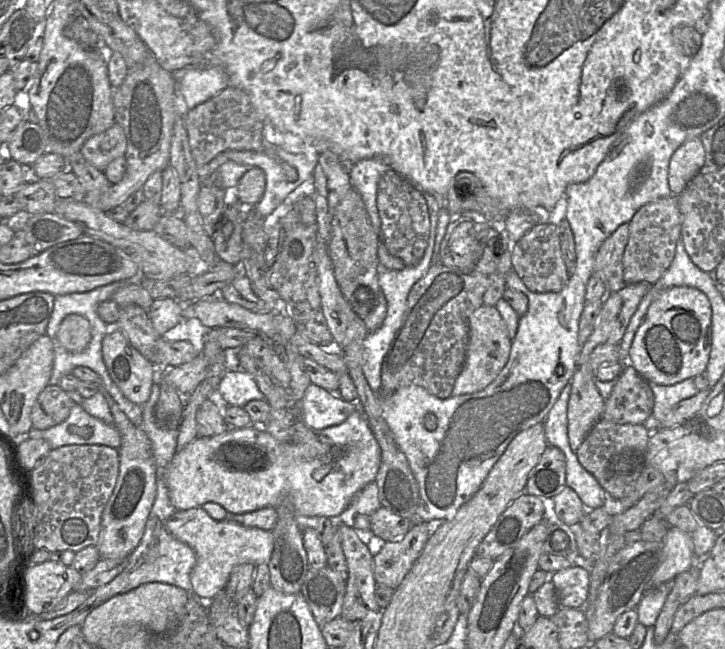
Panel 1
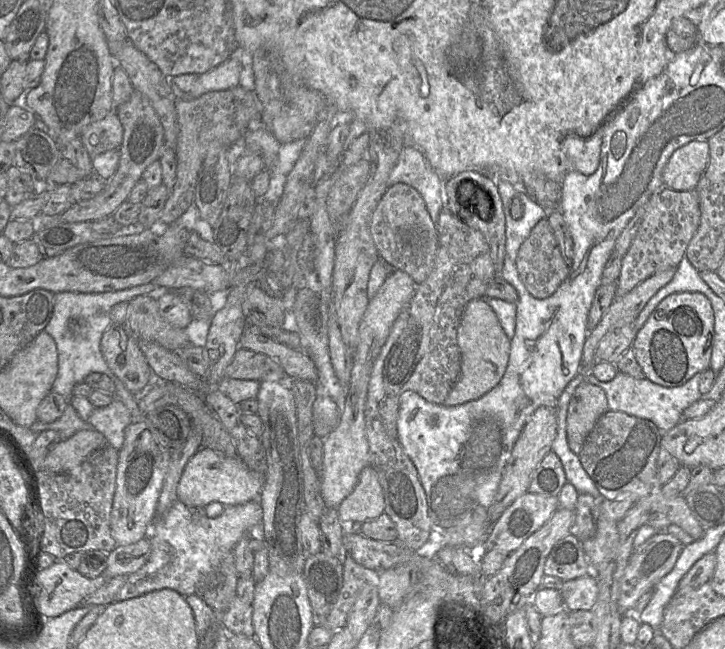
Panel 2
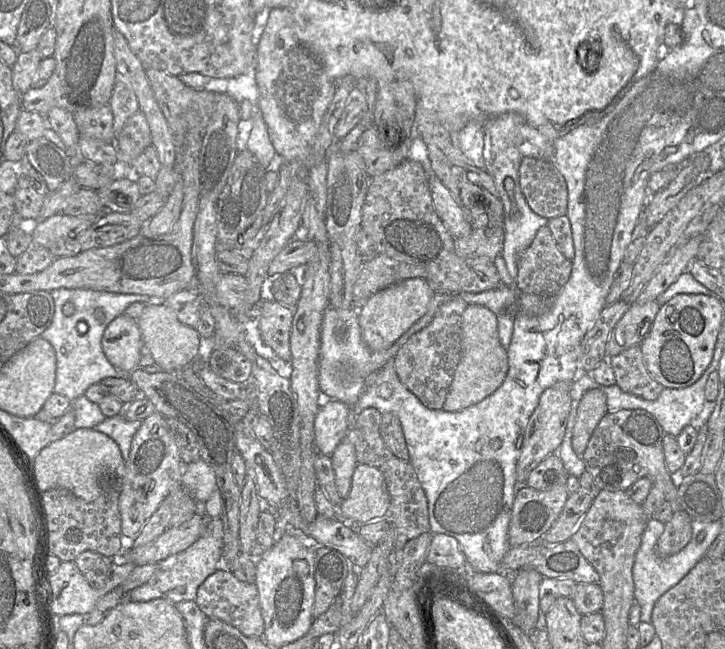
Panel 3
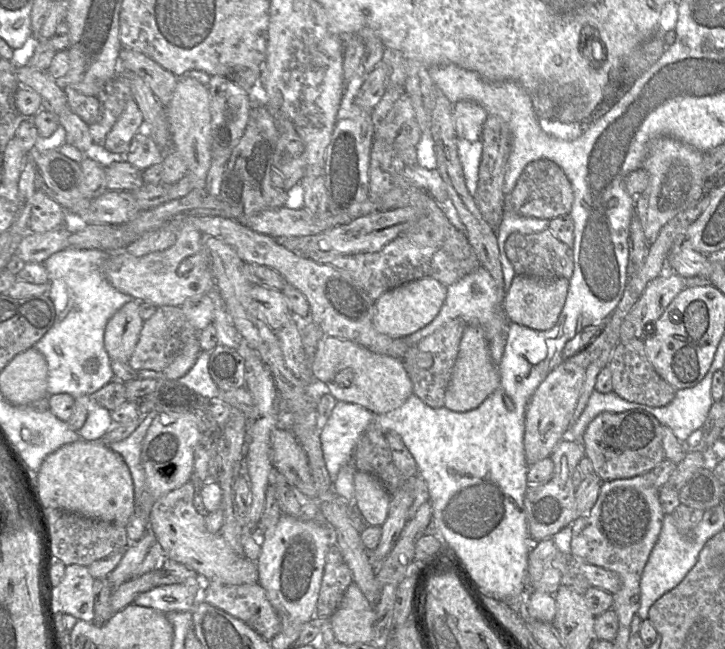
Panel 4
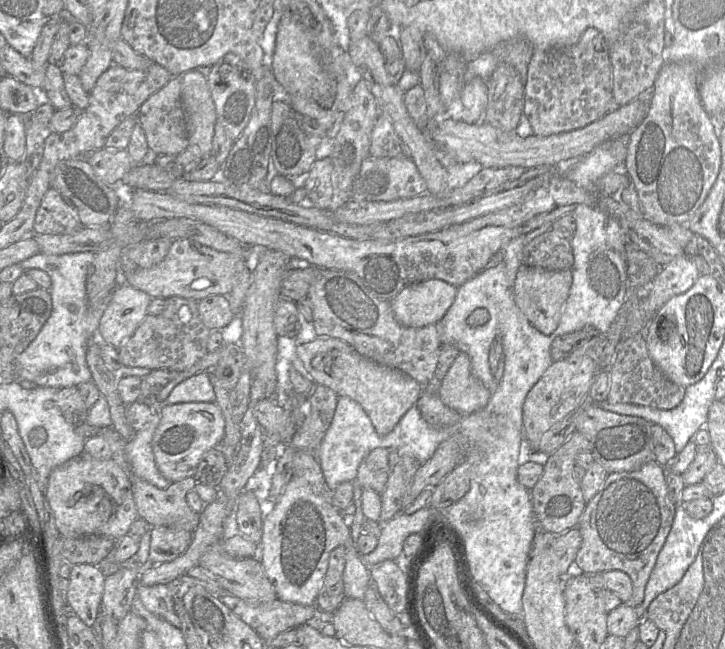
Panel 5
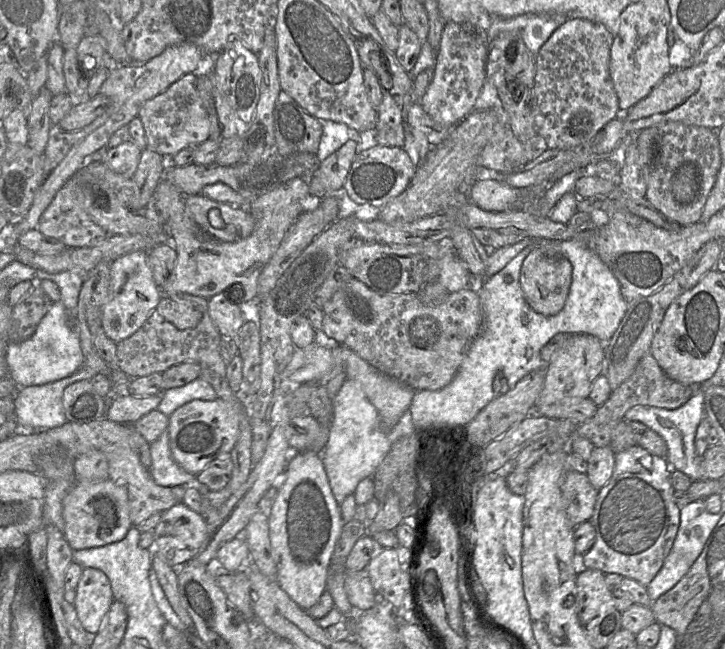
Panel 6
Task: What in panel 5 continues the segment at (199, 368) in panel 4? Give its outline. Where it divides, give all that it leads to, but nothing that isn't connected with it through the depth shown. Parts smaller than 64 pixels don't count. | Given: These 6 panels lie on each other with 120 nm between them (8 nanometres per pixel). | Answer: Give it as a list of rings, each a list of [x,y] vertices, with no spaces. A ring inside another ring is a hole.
[[[207,372],[197,373],[178,385],[176,385],[166,398],[166,400],[157,408],[188,402],[215,402],[216,396]]]

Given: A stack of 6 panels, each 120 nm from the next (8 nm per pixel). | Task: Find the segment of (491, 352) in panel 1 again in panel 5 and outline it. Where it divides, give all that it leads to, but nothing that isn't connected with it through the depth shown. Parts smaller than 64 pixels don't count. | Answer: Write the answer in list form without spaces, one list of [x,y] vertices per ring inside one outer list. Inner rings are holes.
[[[460,353],[443,378],[438,395],[449,408],[470,415],[486,407],[491,392],[472,375],[469,356]]]

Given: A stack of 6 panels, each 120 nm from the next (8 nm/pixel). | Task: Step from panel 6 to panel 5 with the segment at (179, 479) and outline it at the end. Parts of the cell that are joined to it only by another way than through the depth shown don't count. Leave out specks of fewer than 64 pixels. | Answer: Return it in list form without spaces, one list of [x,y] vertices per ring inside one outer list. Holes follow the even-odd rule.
[[[155,411],[149,422],[136,432],[134,439],[125,443],[124,453],[134,476],[157,488],[166,489],[172,483],[158,470],[152,449],[152,439],[159,421],[159,413]]]

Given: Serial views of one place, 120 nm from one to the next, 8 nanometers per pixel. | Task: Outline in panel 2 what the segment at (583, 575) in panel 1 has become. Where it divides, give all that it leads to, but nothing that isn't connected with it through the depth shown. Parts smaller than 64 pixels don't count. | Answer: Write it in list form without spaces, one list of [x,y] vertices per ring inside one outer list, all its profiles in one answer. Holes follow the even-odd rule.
[[[595,575],[566,580],[560,590],[564,607],[568,611],[591,610],[598,596],[598,583]]]

